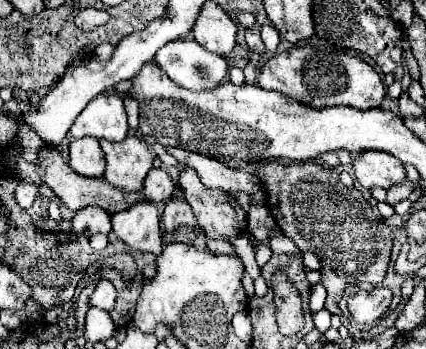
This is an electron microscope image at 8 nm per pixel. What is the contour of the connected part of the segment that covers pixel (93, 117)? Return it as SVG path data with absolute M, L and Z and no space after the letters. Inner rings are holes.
M114 89L100 93L92 103L76 117L70 135L72 137L96 137L108 141L124 141L128 133L126 109Z

